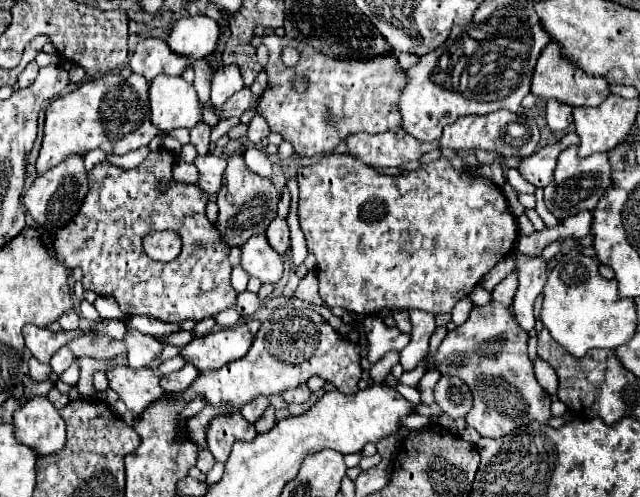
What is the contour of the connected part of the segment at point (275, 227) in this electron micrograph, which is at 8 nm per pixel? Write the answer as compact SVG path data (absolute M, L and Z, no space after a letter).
M276 217L268 229L266 229L266 237L268 243L278 251L278 253L286 253L286 249L290 247L290 237L288 237L288 225L284 219Z

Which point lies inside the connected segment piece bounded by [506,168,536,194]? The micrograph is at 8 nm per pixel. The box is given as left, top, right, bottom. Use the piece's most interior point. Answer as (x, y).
(513, 176)

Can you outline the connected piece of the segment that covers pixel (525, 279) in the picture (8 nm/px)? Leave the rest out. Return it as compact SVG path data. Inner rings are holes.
M518 249L510 251L510 257L516 261L516 275L518 275L518 291L514 295L514 311L516 311L516 321L524 331L534 329L534 301L542 293L544 283L546 283L546 259L542 255L526 255L520 253Z

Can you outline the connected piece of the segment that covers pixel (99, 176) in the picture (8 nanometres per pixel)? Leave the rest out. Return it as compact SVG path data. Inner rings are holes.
M166 149L152 151L136 169L120 169L110 163L98 163L88 175L88 195L78 211L78 215L54 237L56 257L68 267L80 267L84 273L84 289L96 295L114 297L126 315L150 315L166 323L182 323L186 319L202 321L214 317L218 311L236 305L236 291L230 285L230 263L228 247L220 241L218 231L206 219L204 209L208 195L196 185L184 185L172 179L174 155ZM166 185L164 191L158 187ZM152 231L174 231L182 237L182 253L168 263L158 263L150 259L142 249L142 237Z

